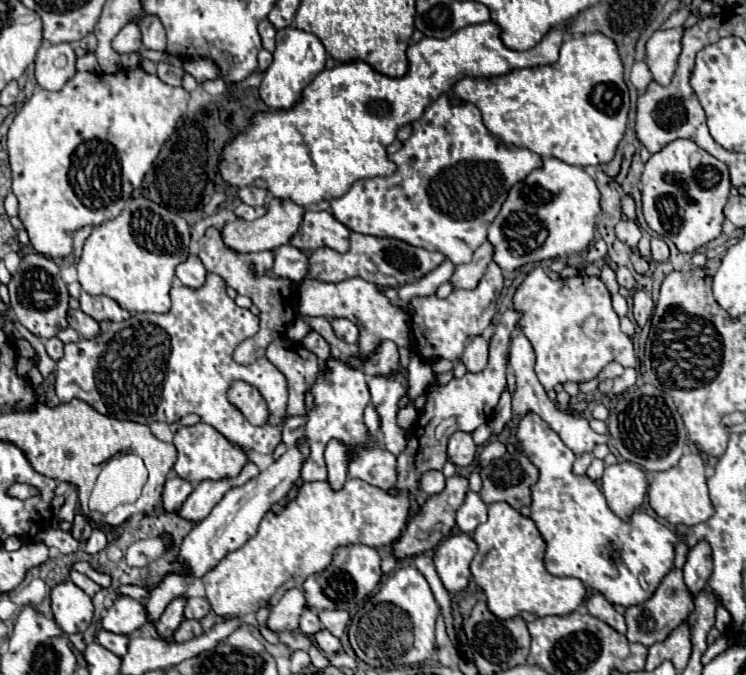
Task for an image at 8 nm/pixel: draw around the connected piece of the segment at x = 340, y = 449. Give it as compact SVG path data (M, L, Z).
M331 439L325 447L325 465L327 465L327 483L331 489L343 489L347 481L347 465L353 455L353 447L345 445L343 441Z

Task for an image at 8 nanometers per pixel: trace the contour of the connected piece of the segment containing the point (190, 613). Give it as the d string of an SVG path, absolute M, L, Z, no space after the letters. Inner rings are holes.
M189 597L185 603L185 619L201 619L209 611L209 601L203 597Z

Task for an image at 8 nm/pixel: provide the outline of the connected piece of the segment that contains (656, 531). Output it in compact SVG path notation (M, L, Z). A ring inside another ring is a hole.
M529 413L521 419L517 441L519 451L523 451L539 469L539 481L533 485L531 519L539 527L541 511L557 511L551 519L551 535L541 531L547 541L547 571L557 577L581 579L603 593L613 605L631 607L645 603L655 593L661 579L673 569L677 535L649 515L643 515L643 525L623 523L609 509L603 493L589 477L573 475L573 451L539 415Z

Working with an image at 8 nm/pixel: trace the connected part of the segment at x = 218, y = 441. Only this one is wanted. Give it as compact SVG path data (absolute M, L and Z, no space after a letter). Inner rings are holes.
M197 423L193 427L181 427L173 437L173 445L179 451L179 459L173 469L179 477L183 477L185 481L189 481L193 485L201 483L205 479L219 481L225 477L237 477L241 473L241 469L249 463L247 451L243 447L231 443L215 427L211 427L207 423Z

